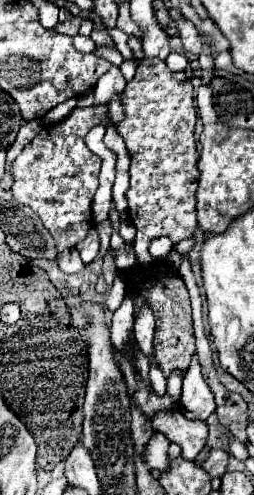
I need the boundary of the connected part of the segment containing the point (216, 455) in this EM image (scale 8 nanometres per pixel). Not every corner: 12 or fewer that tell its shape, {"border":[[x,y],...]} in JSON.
{"border":[[212,449],[202,463],[210,477],[222,477],[228,465],[224,449]]}

